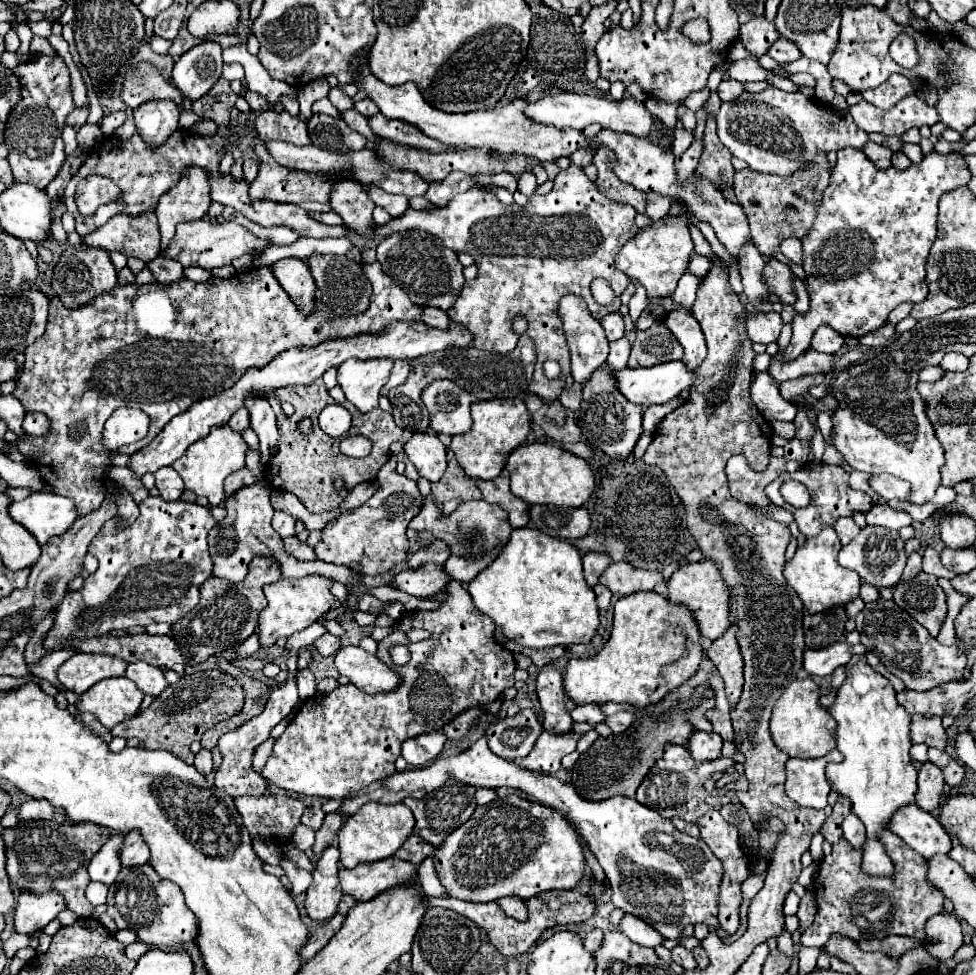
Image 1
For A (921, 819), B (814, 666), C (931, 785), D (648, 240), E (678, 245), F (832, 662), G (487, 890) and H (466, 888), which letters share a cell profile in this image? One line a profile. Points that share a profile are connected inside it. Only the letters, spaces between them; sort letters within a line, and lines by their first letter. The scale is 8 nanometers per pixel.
A
B F
C
D E
G H

